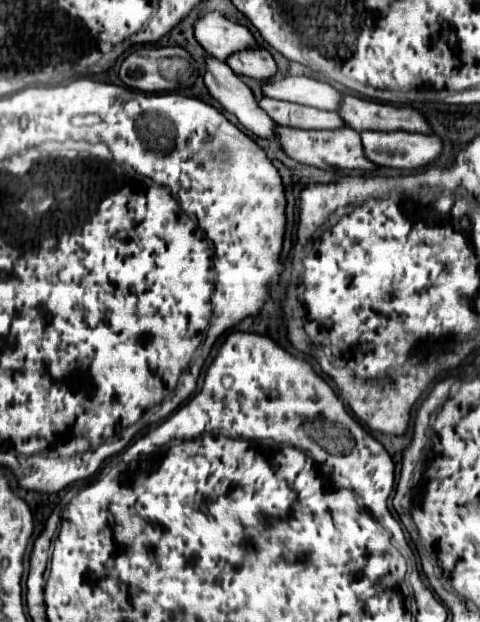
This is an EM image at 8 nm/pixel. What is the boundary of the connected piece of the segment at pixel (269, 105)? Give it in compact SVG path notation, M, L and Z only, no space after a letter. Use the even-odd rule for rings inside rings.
M261 98L259 108L265 110L277 124L293 126L293 128L307 128L307 130L333 130L345 126L337 112L319 110L303 104L291 104L273 98Z

